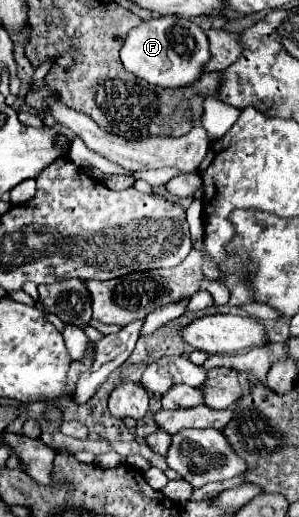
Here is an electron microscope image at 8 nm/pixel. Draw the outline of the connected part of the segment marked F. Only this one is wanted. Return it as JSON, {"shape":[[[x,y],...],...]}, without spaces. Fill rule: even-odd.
{"shape":[[[159,16],[149,22],[141,22],[127,34],[121,48],[121,62],[131,74],[147,80],[149,84],[161,88],[185,88],[195,84],[195,80],[205,72],[205,64],[209,62],[209,40],[189,18]]]}

